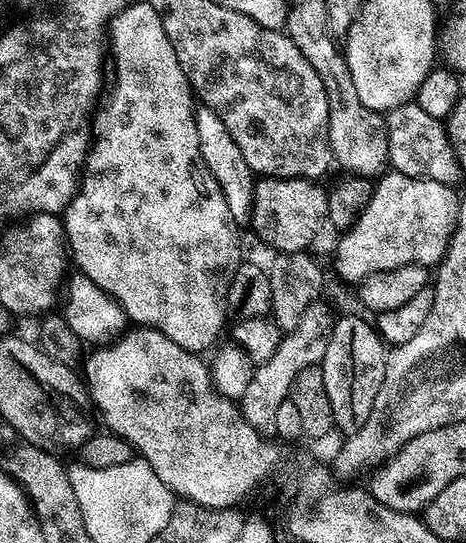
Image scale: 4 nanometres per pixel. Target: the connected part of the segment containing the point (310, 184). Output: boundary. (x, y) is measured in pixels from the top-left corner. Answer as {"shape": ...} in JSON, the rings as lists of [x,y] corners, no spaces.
{"shape":[[[261,177],[253,185],[251,228],[277,253],[304,251],[312,248],[321,223],[327,219],[327,191],[320,182],[311,179],[271,179]]]}

